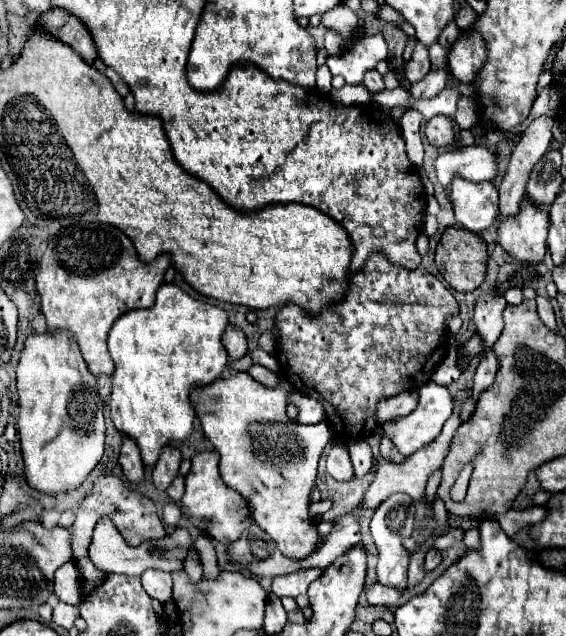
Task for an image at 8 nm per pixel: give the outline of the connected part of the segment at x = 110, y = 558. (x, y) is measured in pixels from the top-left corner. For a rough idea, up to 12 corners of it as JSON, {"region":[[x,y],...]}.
{"region":[[98,520],[88,556],[104,574],[180,570],[186,528],[128,546],[114,522]]}

